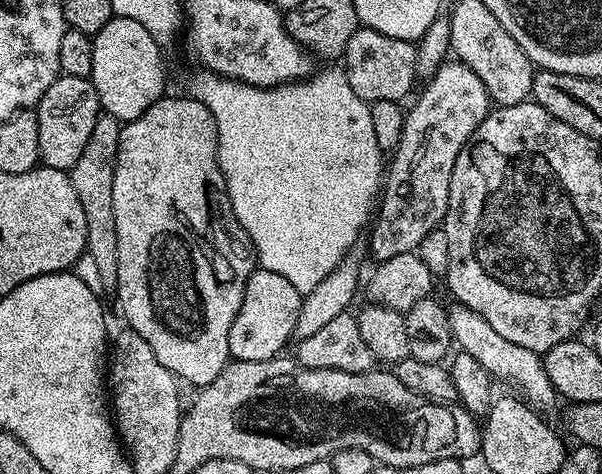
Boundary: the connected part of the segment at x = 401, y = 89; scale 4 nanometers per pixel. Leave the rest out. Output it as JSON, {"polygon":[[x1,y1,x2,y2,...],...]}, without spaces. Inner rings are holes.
{"polygon":[[360,28,349,39,341,66,349,80,349,88,353,88,363,102,370,104,377,100,393,100,402,103,403,97,411,90,411,81,417,78,416,53,416,43,397,40,397,36,385,36,385,32]]}

